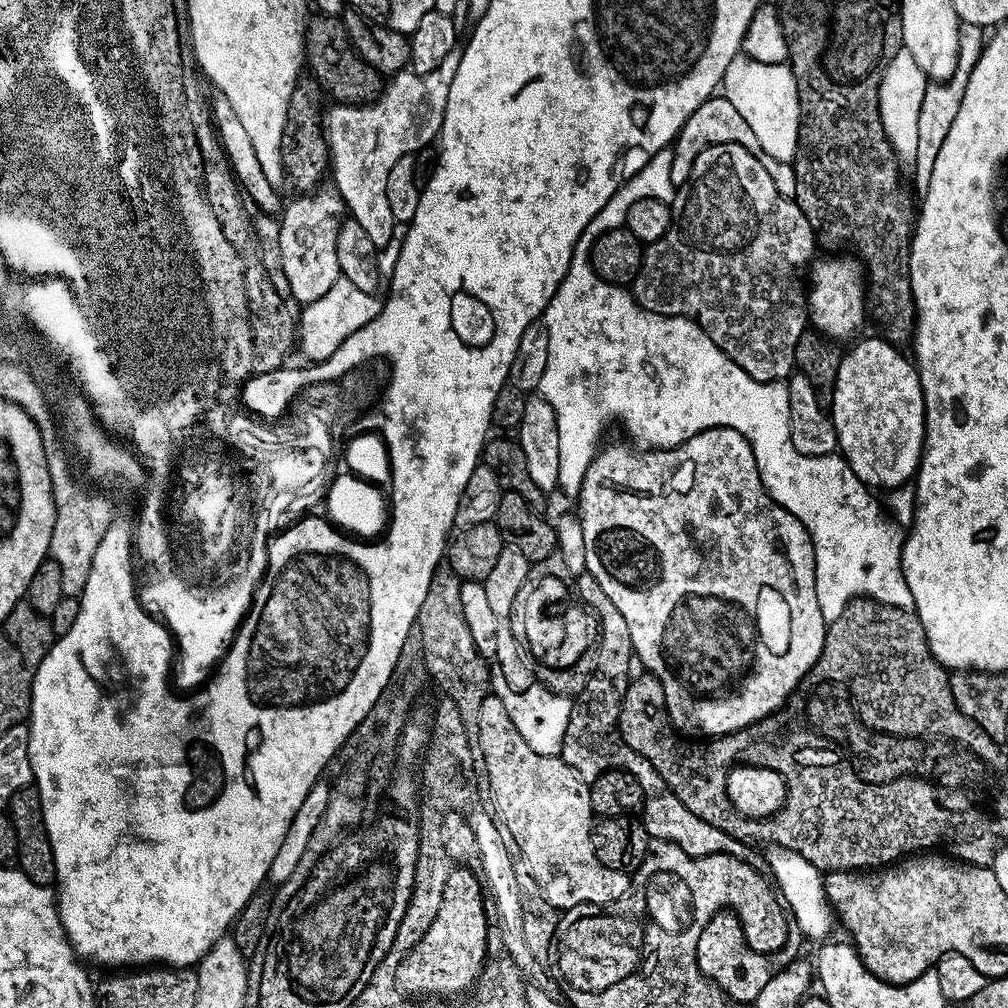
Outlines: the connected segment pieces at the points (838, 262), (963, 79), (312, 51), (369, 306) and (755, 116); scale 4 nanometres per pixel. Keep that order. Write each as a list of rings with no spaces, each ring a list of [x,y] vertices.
[[[855,255],[824,256],[811,265],[810,287],[807,289],[808,319],[815,331],[833,342],[855,337],[866,320],[866,273]]]
[[[964,24],[960,30],[960,45],[958,46],[958,66],[954,66],[954,74],[943,82],[929,83],[928,89],[922,98],[922,106],[918,112],[918,150],[914,170],[916,180],[920,186],[926,186],[930,182],[930,174],[934,168],[934,161],[938,156],[938,150],[942,148],[942,142],[946,140],[946,134],[950,132],[950,125],[962,104],[962,94],[966,92],[966,82],[970,82],[970,74],[980,57],[986,43],[985,29],[977,24]]]
[[[323,14],[311,15],[305,25],[305,63],[310,69],[312,78],[317,80],[321,89],[334,98],[333,101],[343,104],[367,104],[372,103],[383,91],[384,80],[372,66],[366,63],[349,42],[349,34],[341,17],[325,16]]]
[[[343,278],[336,280],[322,298],[314,302],[303,305],[302,311],[298,316],[298,352],[305,356],[305,361],[315,362],[325,360],[354,334],[354,330],[362,330],[366,322],[370,322],[380,312],[382,300],[379,295],[363,292],[354,286],[354,282]]]
[[[740,62],[733,63],[722,81],[722,95],[731,102],[738,114],[746,118],[746,124],[750,130],[754,130],[754,136],[758,138],[760,149],[765,157],[770,156],[778,160],[793,161],[796,156],[796,134],[800,122],[800,99],[796,90],[796,75],[787,63],[783,64],[757,64],[745,63],[745,68]]]

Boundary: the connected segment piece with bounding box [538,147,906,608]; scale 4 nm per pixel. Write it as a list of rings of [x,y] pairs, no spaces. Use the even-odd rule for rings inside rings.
[[[671,147],[664,148],[658,154],[654,154],[650,158],[650,162],[646,162],[646,166],[642,166],[642,170],[638,170],[636,176],[631,178],[621,186],[614,198],[610,198],[610,202],[606,202],[606,206],[602,206],[602,210],[598,210],[598,214],[594,214],[594,218],[590,218],[590,226],[586,226],[586,230],[582,230],[582,238],[578,238],[578,242],[574,246],[574,254],[570,258],[570,266],[568,272],[562,278],[562,282],[558,286],[558,290],[554,294],[554,298],[550,298],[550,302],[544,307],[544,314],[542,322],[548,331],[550,338],[550,358],[546,358],[546,374],[542,374],[542,382],[540,383],[538,392],[539,395],[544,397],[547,404],[553,407],[556,412],[558,439],[559,439],[559,469],[558,469],[558,488],[562,493],[572,496],[572,498],[579,497],[580,487],[582,486],[582,478],[586,478],[586,470],[590,466],[590,462],[596,457],[598,449],[601,447],[602,439],[600,435],[608,428],[608,423],[611,420],[621,420],[624,423],[624,428],[637,440],[635,443],[640,446],[647,446],[652,450],[659,450],[661,448],[676,448],[679,444],[684,444],[690,438],[694,438],[699,432],[705,432],[711,428],[733,428],[738,430],[738,434],[742,434],[748,440],[749,446],[754,450],[756,461],[760,467],[760,477],[764,483],[764,489],[770,494],[772,500],[778,502],[779,505],[786,510],[790,510],[792,514],[802,524],[808,524],[812,530],[811,540],[816,540],[818,544],[818,596],[820,592],[828,592],[828,596],[832,596],[832,592],[844,592],[844,580],[852,580],[852,584],[856,584],[856,580],[860,580],[860,588],[871,599],[877,600],[879,604],[889,604],[895,608],[904,608],[904,592],[900,594],[900,586],[902,590],[906,584],[902,584],[904,576],[896,576],[892,574],[890,580],[882,580],[882,568],[886,570],[884,564],[888,564],[890,570],[896,572],[896,567],[900,565],[900,553],[904,547],[905,537],[903,535],[897,536],[902,532],[901,525],[893,522],[892,518],[883,510],[879,499],[875,496],[871,489],[864,484],[860,478],[853,472],[853,468],[844,460],[844,458],[837,453],[832,453],[826,456],[806,456],[798,454],[798,450],[794,449],[793,440],[790,438],[790,394],[788,393],[788,385],[784,382],[777,382],[775,384],[763,384],[754,378],[750,378],[750,374],[746,374],[746,370],[742,370],[742,366],[730,359],[730,357],[723,352],[718,345],[716,345],[711,338],[696,325],[695,320],[689,320],[686,316],[663,316],[662,314],[654,314],[647,312],[644,308],[639,308],[636,304],[636,298],[632,295],[627,287],[619,284],[612,284],[608,280],[604,280],[596,272],[596,267],[592,264],[592,245],[596,243],[596,239],[602,234],[606,234],[615,228],[625,227],[624,219],[630,210],[630,206],[634,206],[634,202],[638,202],[638,198],[658,198],[659,200],[666,200],[671,202],[676,196],[678,185],[670,178],[670,166],[672,165],[672,149]],[[894,576],[896,576],[896,592],[888,592],[886,582],[890,582],[890,586],[894,584]]]

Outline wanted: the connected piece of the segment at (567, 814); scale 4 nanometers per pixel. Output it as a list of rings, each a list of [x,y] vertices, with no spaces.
[[[489,694],[482,702],[479,711],[479,741],[483,757],[486,758],[486,769],[489,775],[490,808],[498,812],[507,829],[514,834],[521,850],[531,878],[538,884],[548,902],[559,910],[577,908],[580,904],[613,904],[622,900],[630,891],[629,873],[610,870],[598,862],[592,845],[592,825],[594,813],[592,810],[592,794],[589,785],[584,784],[585,778],[575,768],[571,768],[561,760],[560,756],[547,756],[535,753],[523,740],[518,730],[511,724],[504,709],[502,698]]]

